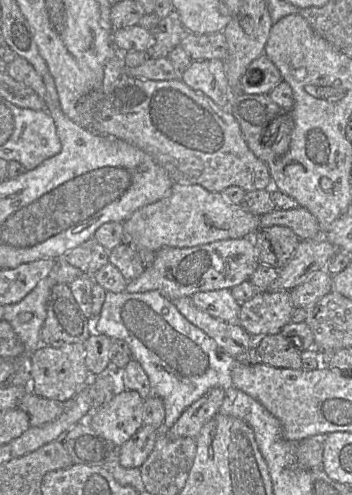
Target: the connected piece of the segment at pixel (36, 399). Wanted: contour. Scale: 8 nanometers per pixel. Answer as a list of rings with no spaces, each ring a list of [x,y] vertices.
[[[27,392],[17,408],[27,415],[30,426],[38,427],[55,420],[63,412],[65,405]]]

